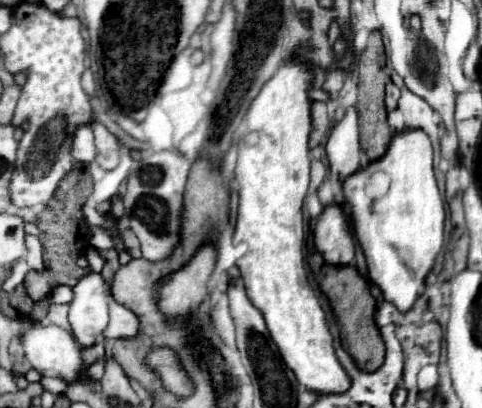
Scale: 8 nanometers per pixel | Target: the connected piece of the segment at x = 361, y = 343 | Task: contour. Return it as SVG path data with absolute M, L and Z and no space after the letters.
M325 264L319 274L319 288L329 298L331 308L339 320L343 348L353 356L361 370L377 370L385 360L385 344L375 324L375 298L369 292L369 284L359 276L353 264L331 266Z

